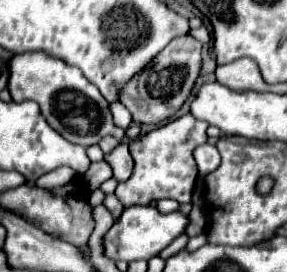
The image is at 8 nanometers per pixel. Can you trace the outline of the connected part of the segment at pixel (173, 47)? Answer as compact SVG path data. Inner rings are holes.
M191 34L177 36L167 44L149 66L145 66L125 88L119 92L119 102L127 106L127 110L133 116L133 122L141 124L159 124L167 118L171 118L181 104L191 94L193 82L199 76L201 68L201 42L197 42Z

